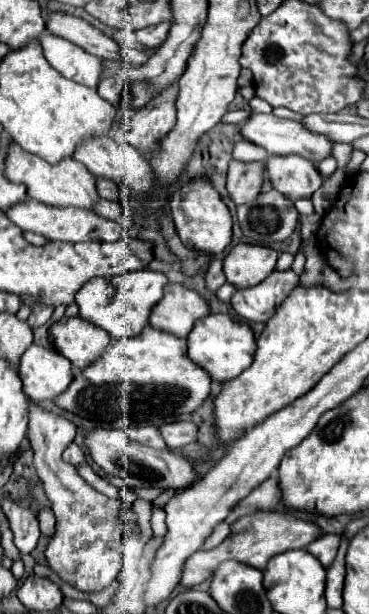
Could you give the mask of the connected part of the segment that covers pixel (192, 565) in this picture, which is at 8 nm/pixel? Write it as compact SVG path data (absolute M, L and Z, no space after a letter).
M258 510L254 514L238 518L230 526L230 536L220 546L216 546L212 550L198 550L184 564L182 584L184 586L194 586L194 584L204 582L218 568L218 564L222 564L224 560L238 560L242 564L254 566L258 570L264 570L272 556L282 554L286 550L294 550L294 548L306 548L312 540L316 540L320 536L322 536L320 526L316 526L314 522L308 522L308 520L300 520L300 518L292 516L286 510L268 510L268 512L266 510Z

